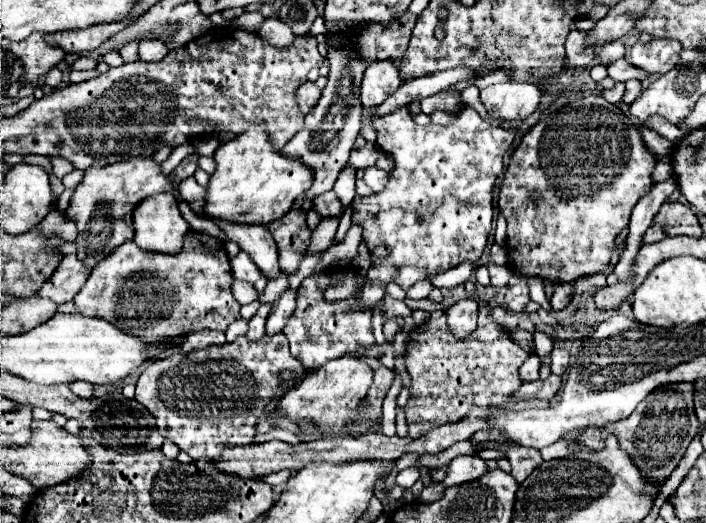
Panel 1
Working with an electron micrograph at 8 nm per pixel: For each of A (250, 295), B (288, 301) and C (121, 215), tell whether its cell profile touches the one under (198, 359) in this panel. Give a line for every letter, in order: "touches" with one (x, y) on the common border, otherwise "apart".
A: apart
B: touches (273, 334)
C: apart

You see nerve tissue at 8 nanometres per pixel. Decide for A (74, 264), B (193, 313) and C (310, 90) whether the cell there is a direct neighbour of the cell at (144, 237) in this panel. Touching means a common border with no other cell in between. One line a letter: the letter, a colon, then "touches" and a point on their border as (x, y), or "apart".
A: apart
B: touches (161, 252)
C: apart

